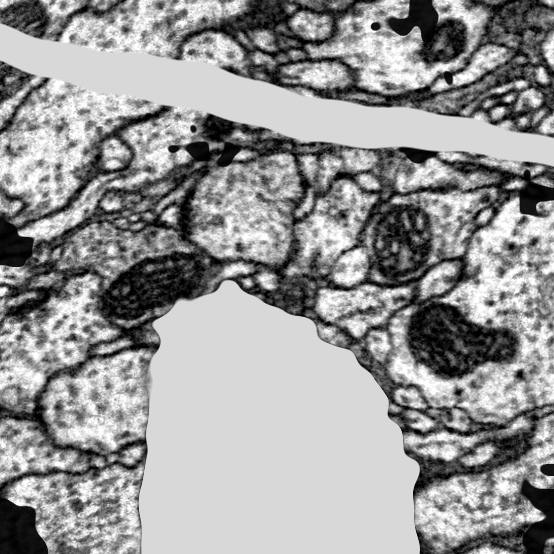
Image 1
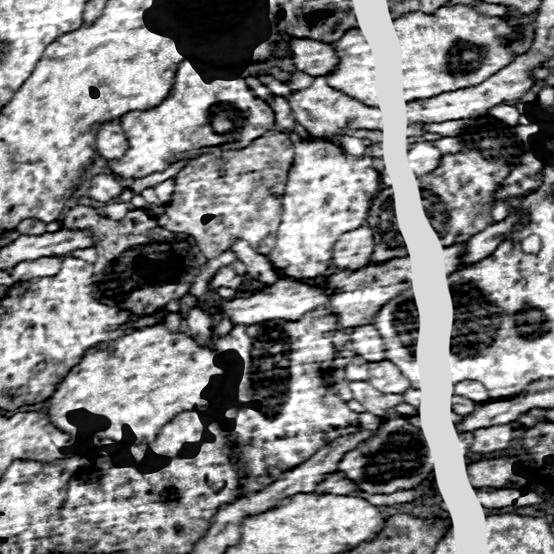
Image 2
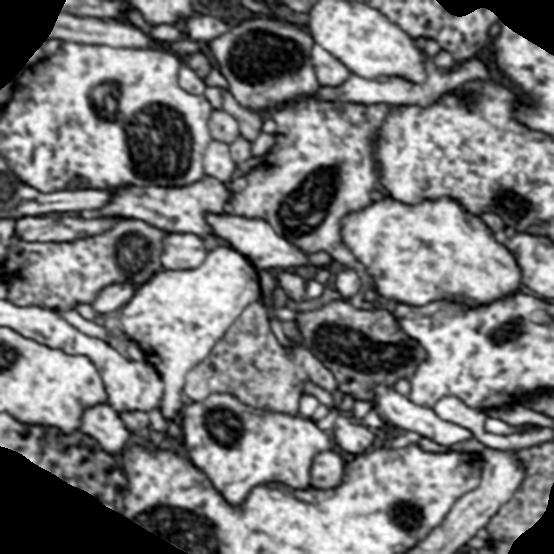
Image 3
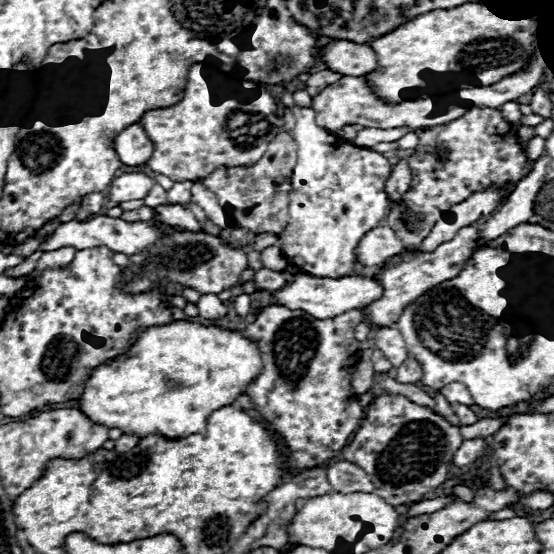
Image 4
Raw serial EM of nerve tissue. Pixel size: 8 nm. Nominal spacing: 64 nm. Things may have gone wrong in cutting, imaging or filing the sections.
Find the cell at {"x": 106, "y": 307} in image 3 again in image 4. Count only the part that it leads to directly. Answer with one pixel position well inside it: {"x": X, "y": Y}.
{"x": 401, "y": 180}

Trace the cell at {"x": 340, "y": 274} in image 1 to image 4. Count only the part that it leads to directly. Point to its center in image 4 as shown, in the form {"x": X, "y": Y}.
{"x": 381, "y": 244}

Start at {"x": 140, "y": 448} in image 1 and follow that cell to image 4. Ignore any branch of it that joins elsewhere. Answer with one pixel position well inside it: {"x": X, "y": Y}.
{"x": 125, "y": 444}

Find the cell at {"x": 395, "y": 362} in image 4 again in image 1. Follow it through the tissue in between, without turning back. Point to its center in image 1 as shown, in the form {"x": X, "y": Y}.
{"x": 377, "y": 345}

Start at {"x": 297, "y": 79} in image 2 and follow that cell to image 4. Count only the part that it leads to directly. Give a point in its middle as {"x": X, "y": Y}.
{"x": 317, "y": 83}

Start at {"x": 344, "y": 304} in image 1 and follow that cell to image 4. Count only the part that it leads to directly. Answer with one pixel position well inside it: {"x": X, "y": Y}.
{"x": 405, "y": 280}

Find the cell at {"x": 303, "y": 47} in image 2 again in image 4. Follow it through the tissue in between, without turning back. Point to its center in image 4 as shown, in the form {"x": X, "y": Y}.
{"x": 350, "y": 58}

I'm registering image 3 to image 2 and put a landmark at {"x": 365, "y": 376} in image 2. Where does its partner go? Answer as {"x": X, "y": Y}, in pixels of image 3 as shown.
{"x": 240, "y": 139}

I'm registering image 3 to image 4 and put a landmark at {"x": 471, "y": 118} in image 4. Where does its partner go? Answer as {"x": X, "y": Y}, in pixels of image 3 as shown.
{"x": 28, "y": 303}

